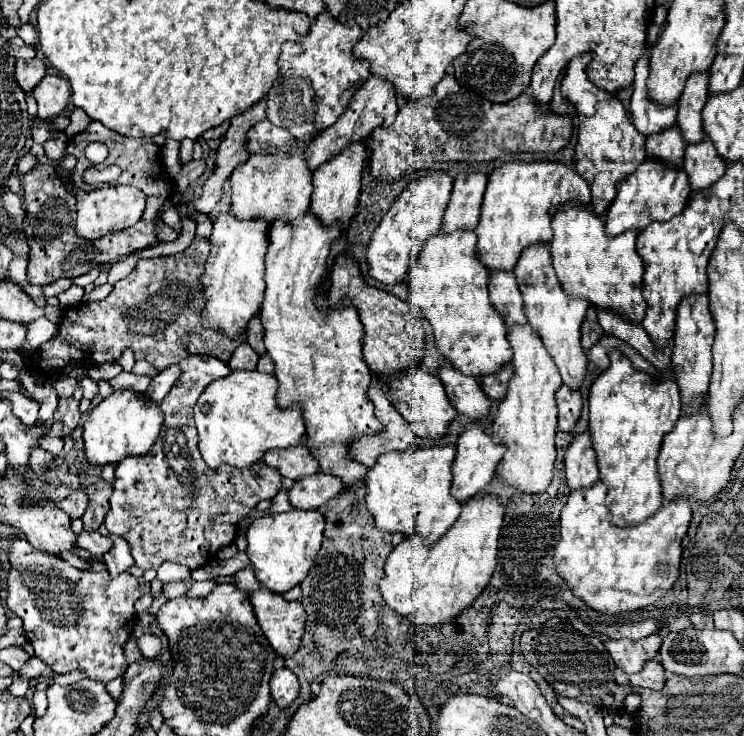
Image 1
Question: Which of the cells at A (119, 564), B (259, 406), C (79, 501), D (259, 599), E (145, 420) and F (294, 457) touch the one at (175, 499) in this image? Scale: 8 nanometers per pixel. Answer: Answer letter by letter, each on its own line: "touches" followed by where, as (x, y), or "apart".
A: touches (127, 543)
B: touches (198, 435)
C: apart
D: apart
E: touches (155, 440)
F: touches (273, 469)

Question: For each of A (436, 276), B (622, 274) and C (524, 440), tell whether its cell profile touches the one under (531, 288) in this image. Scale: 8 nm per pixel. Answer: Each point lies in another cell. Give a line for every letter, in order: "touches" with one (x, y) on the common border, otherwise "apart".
A: touches (521, 296)
B: touches (560, 283)
C: touches (547, 351)

